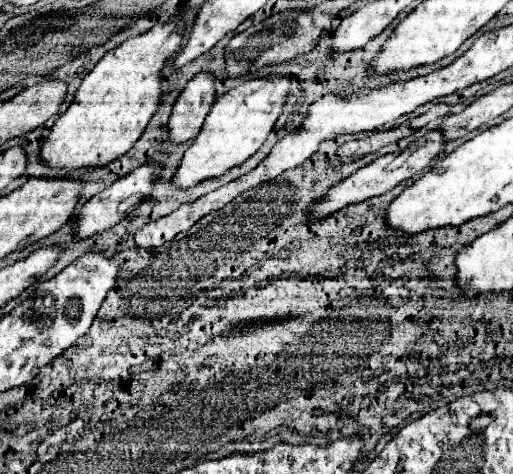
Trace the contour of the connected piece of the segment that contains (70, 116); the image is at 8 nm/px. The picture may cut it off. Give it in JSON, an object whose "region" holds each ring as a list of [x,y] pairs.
{"region":[[[166,22],[164,26],[156,24],[146,34],[128,38],[116,50],[108,52],[92,68],[92,72],[82,80],[72,104],[68,106],[68,110],[64,114],[58,116],[58,120],[50,128],[48,138],[40,144],[40,150],[38,150],[40,160],[48,168],[60,170],[62,172],[62,174],[58,174],[60,178],[68,178],[72,170],[102,168],[102,166],[108,166],[110,162],[114,162],[116,158],[120,158],[122,154],[126,154],[134,146],[134,142],[140,138],[140,134],[146,130],[146,124],[150,122],[150,118],[154,116],[154,112],[158,108],[160,94],[162,94],[162,90],[160,90],[160,84],[162,84],[160,70],[166,64],[166,60],[180,50],[182,30],[184,30],[184,26],[178,24],[178,22]]]}

